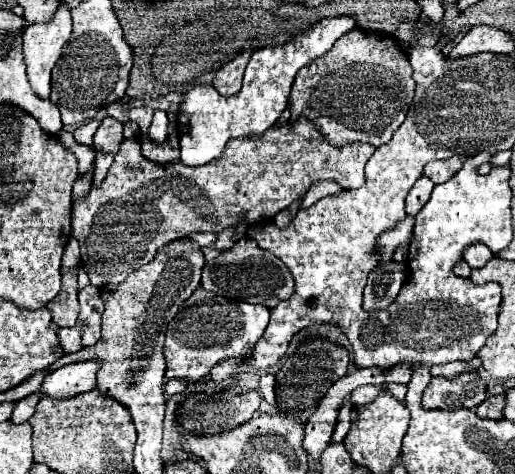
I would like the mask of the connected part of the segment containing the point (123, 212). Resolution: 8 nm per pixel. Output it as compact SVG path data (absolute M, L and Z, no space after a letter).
M299 116L293 124L275 124L261 136L233 138L227 142L223 154L203 166L187 166L181 160L157 164L141 154L137 138L123 140L115 162L108 174L108 183L91 184L85 198L73 202L73 236L81 244L83 270L89 274L91 284L101 288L105 284L119 284L131 272L151 262L165 244L171 240L187 238L193 232L219 234L229 226L255 224L277 216L289 208L315 180L335 180L343 188L359 188L365 184L365 164L373 156L375 146L351 142L345 146L329 144L307 116Z

